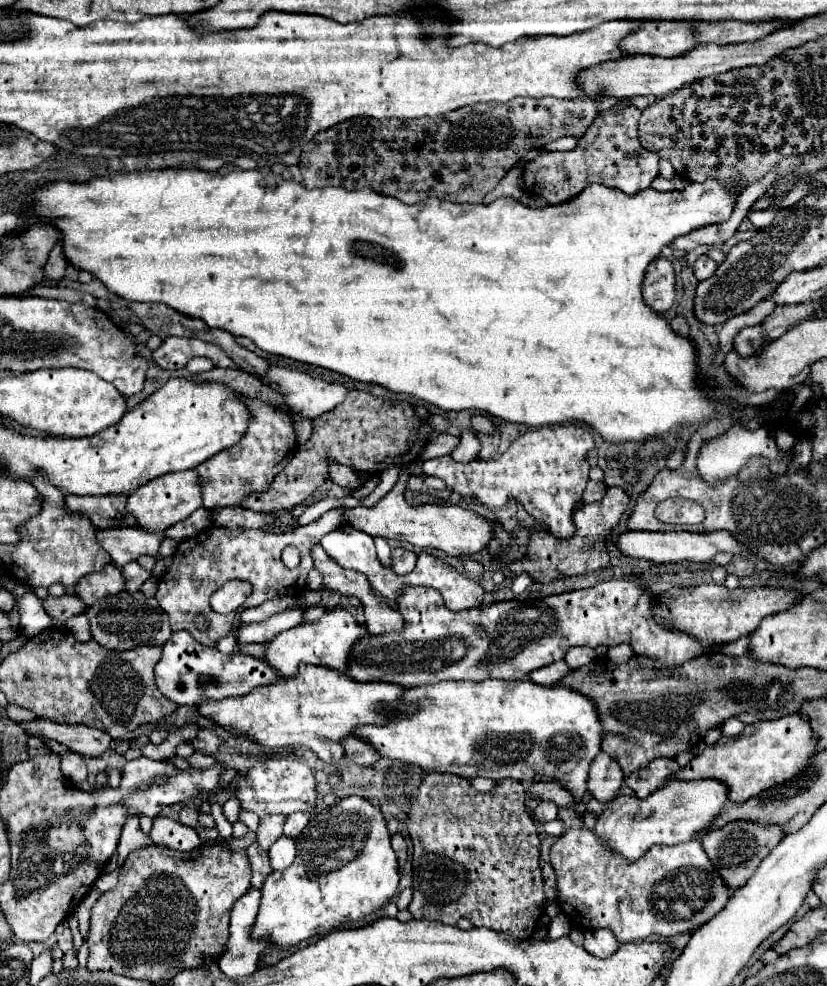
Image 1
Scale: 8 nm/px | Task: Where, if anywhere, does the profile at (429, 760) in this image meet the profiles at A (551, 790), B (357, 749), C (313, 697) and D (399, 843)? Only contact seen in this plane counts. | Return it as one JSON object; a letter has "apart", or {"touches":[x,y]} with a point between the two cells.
{"A":{"touches":[565,789]},"B":{"touches":[366,743]},"C":{"touches":[370,724]},"D":"apart"}

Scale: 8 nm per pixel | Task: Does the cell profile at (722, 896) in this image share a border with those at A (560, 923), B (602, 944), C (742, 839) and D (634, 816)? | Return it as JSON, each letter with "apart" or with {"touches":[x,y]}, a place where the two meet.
{"A":{"touches":[566,917]},"B":{"touches":[607,929]},"C":{"touches":[714,867]},"D":{"touches":[641,854]}}

